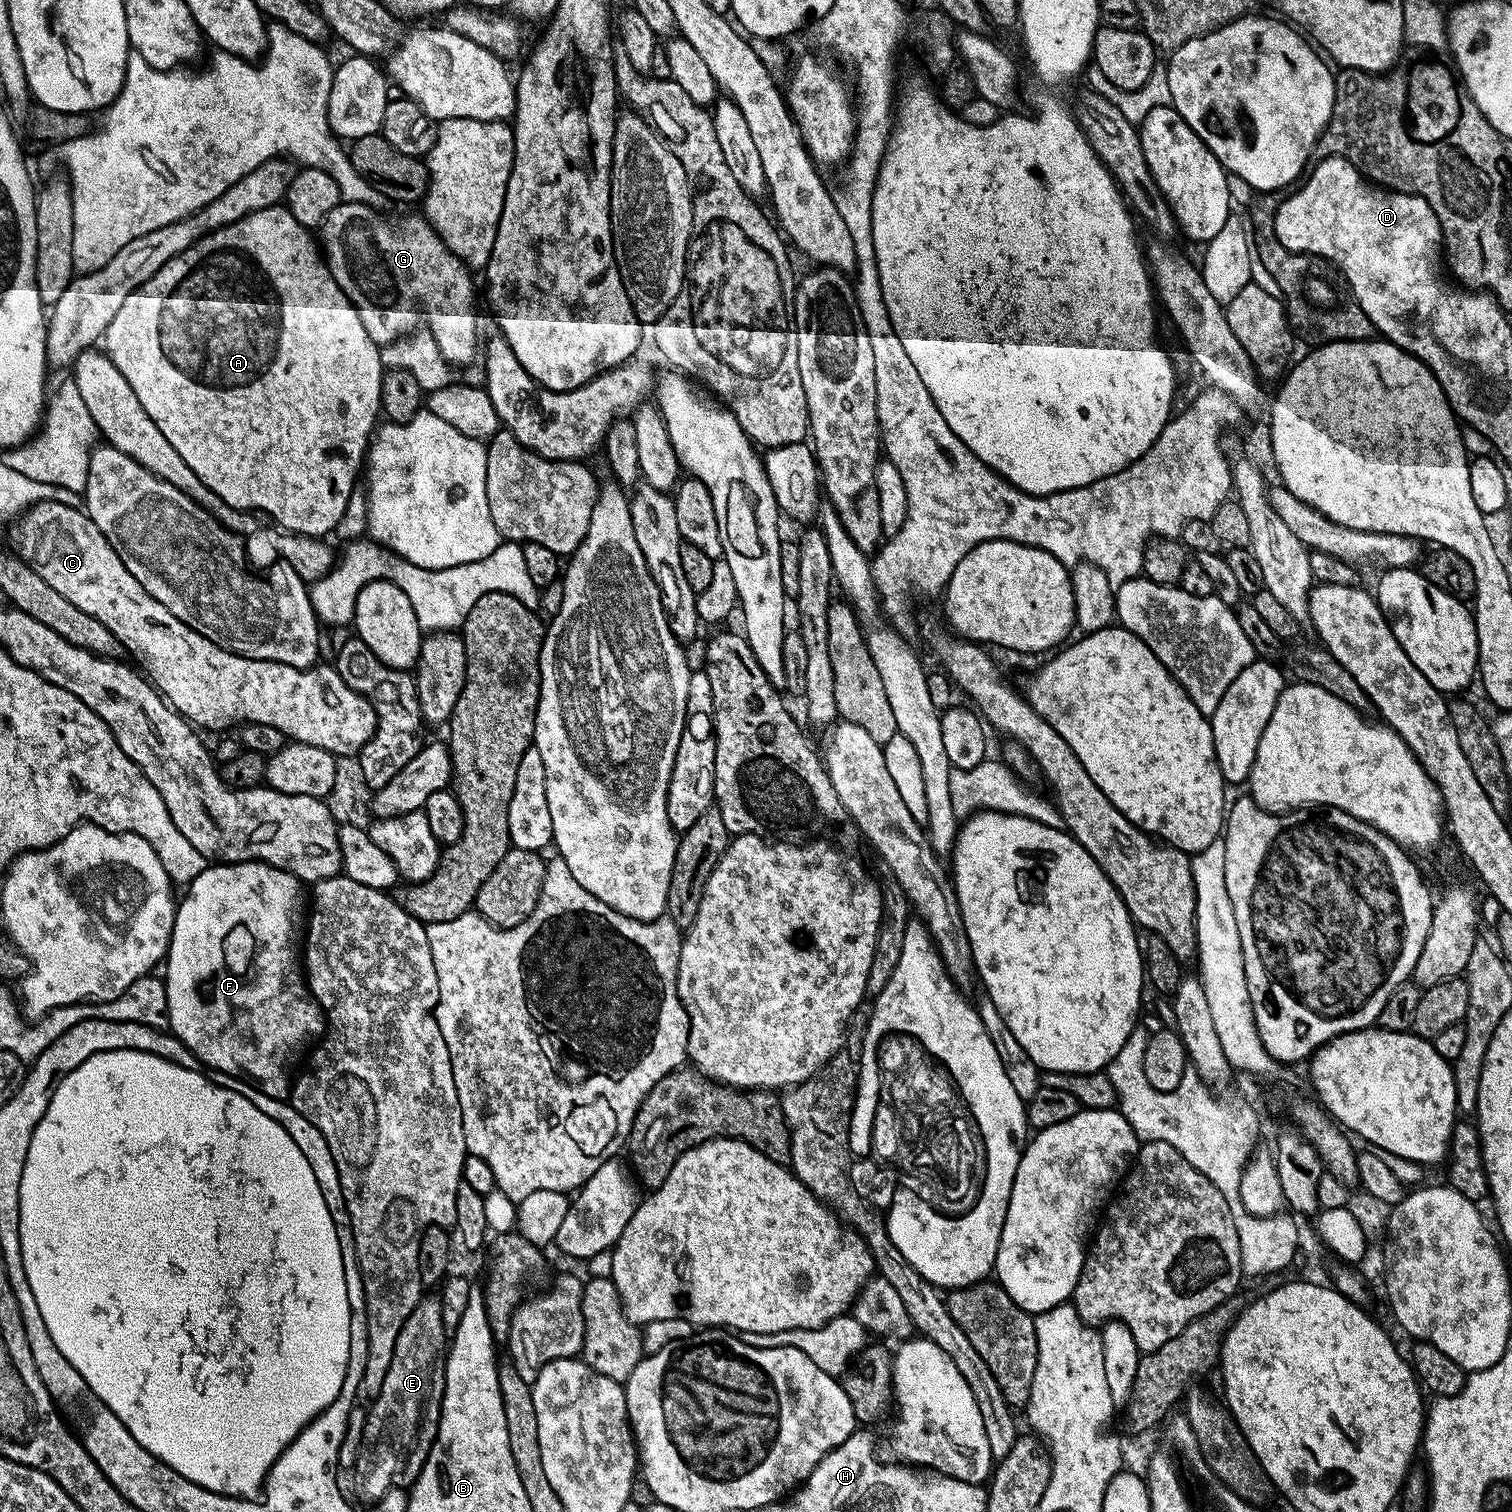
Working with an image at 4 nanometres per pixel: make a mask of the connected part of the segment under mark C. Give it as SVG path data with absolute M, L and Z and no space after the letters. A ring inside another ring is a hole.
M47 500L29 508L11 528L12 533L8 536L12 543L11 551L20 559L30 562L42 582L54 586L54 590L58 590L62 598L74 602L78 610L94 614L94 618L98 618L98 622L102 622L102 626L106 626L106 630L114 634L123 651L133 656L131 659L139 665L152 687L197 729L228 728L231 724L265 724L282 730L289 741L324 748L337 758L355 757L376 733L375 703L365 693L355 692L350 686L346 686L335 667L320 666L315 669L317 678L324 680L323 684L320 680L308 677L309 669L291 668L282 662L255 660L227 652L225 648L210 642L210 638L186 626L186 622L174 618L174 614L170 614L170 610L166 610L166 606L162 606L158 598L146 594L142 582L138 582L138 578L134 578L134 574L126 570L122 558L118 558L110 542L106 542L106 534L102 534L102 530L94 526L87 511L74 506L62 506L62 502L57 500ZM323 688L324 708L320 705L320 691Z

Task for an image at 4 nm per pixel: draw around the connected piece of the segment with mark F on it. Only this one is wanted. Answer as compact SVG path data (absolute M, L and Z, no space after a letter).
M248 860L245 864L213 863L198 874L191 884L187 885L184 901L181 899L176 906L176 917L172 927L172 937L168 943L166 965L168 973L162 979L166 986L168 999L168 1028L171 1035L181 1040L194 1055L200 1059L201 1065L213 1072L225 1072L236 1080L244 1080L275 1100L284 1100L289 1095L294 1083L292 1067L305 1059L306 1053L321 1039L326 1028L326 1016L320 1004L312 997L308 988L306 973L302 967L301 948L306 936L306 888L293 872L275 868L269 864L261 864L258 860Z

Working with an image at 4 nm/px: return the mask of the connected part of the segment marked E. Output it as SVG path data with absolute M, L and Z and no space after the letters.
M421 1295L418 1306L406 1318L402 1330L398 1333L398 1343L394 1346L394 1358L390 1358L390 1370L382 1382L382 1390L371 1397L372 1409L364 1413L362 1438L356 1455L356 1488L367 1502L381 1500L392 1488L407 1489L415 1484L422 1466L436 1440L436 1431L440 1425L440 1403L444 1397L444 1361L450 1343L450 1334L442 1326L442 1302L439 1295Z

